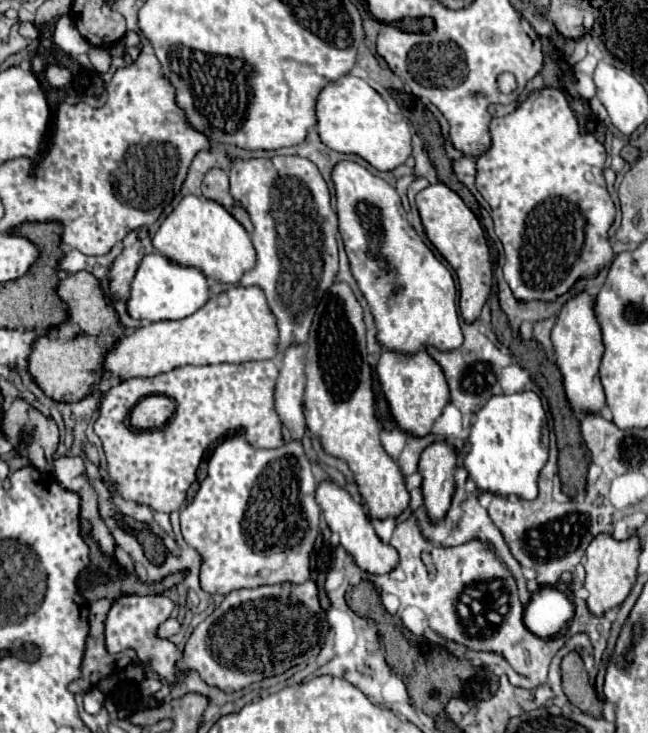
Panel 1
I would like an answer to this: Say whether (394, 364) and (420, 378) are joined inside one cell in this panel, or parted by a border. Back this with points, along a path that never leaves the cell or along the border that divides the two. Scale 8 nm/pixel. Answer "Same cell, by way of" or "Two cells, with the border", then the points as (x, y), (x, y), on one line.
Same cell, by way of (408, 370)

